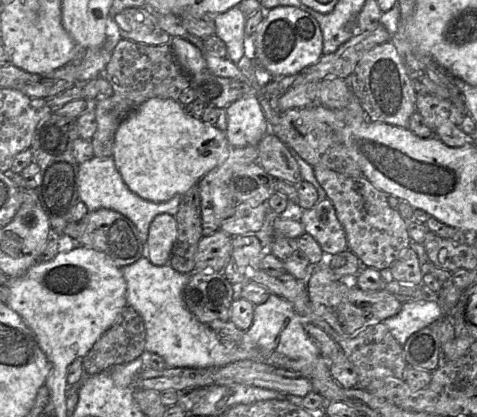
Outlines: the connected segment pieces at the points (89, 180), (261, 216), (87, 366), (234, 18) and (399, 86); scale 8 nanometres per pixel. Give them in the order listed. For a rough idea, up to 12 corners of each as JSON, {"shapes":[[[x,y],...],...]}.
{"shapes":[[[112,156],[80,164],[79,200],[119,212],[144,246],[153,219],[178,212],[182,195],[154,203],[133,193]],[[267,202],[238,203],[220,230],[232,237],[255,235],[262,228]],[[126,305],[83,357],[99,374],[141,356],[146,328]],[[238,7],[213,16],[227,58],[244,55],[247,17]],[[391,41],[348,84],[369,120],[409,128],[417,93]]]}

